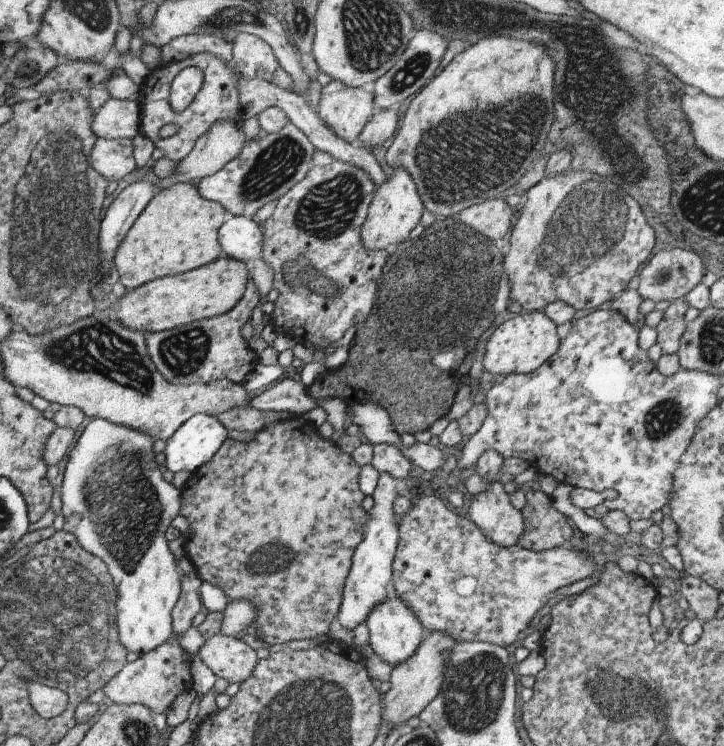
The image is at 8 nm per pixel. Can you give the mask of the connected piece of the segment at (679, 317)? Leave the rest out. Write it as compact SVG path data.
M678 299L663 312L663 318L656 327L658 332L657 343L663 355L673 355L678 352L681 345L681 336L687 327L684 314L688 310L686 299Z

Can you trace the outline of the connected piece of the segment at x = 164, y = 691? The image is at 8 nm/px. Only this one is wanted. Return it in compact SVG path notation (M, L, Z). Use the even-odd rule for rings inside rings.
M170 640L163 642L157 649L140 655L134 662L129 662L118 674L109 680L103 690L106 702L119 705L144 705L154 714L167 714L175 698L186 691L194 690L191 681L190 660L192 656L179 645L171 645Z

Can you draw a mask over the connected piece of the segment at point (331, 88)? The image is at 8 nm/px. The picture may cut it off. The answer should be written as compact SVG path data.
M332 80L321 89L317 114L330 131L344 141L354 143L376 112L370 89L370 86L349 87Z

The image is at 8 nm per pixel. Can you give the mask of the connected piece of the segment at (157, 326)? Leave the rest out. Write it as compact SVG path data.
M222 255L208 264L184 274L148 281L136 290L127 291L118 300L119 310L114 319L135 331L160 332L192 321L211 319L234 308L243 297L251 269L245 262Z

